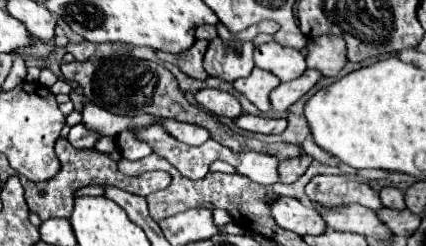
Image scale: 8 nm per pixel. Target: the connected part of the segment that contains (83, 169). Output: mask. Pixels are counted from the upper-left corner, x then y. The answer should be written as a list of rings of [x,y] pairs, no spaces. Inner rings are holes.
[[[65,139],[57,141],[57,155],[61,155],[61,171],[53,179],[49,179],[47,183],[31,183],[25,177],[19,179],[23,189],[25,189],[25,199],[27,199],[29,209],[33,213],[37,213],[43,221],[53,219],[53,217],[69,219],[71,213],[73,213],[75,191],[81,189],[81,187],[87,187],[87,185],[111,185],[111,187],[119,187],[123,191],[129,191],[133,195],[147,197],[149,193],[165,189],[171,183],[171,177],[167,173],[163,173],[163,171],[149,171],[149,173],[143,173],[141,177],[123,175],[117,169],[117,163],[111,161],[105,153],[99,153],[95,149],[75,149]]]

